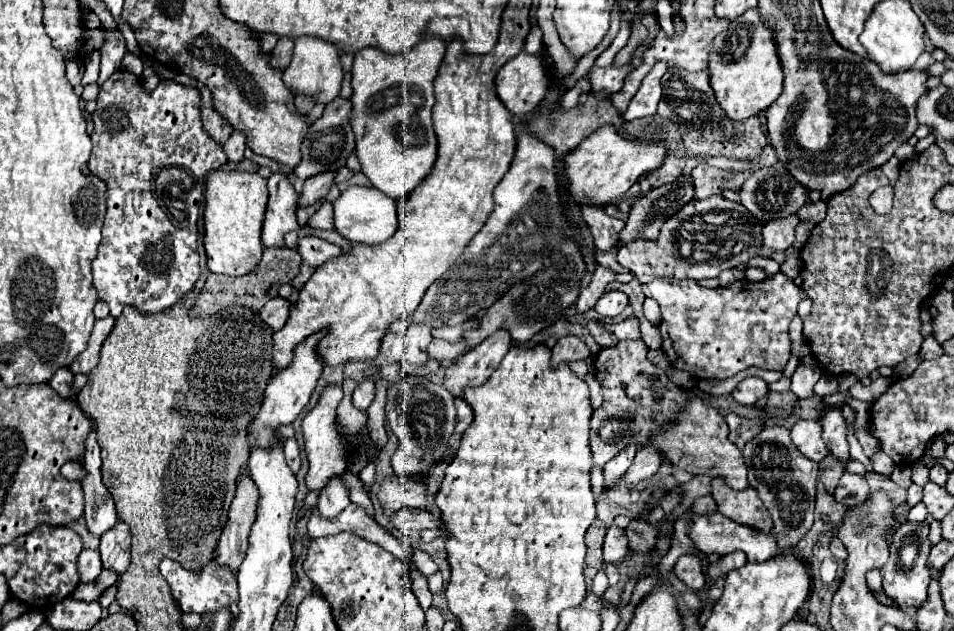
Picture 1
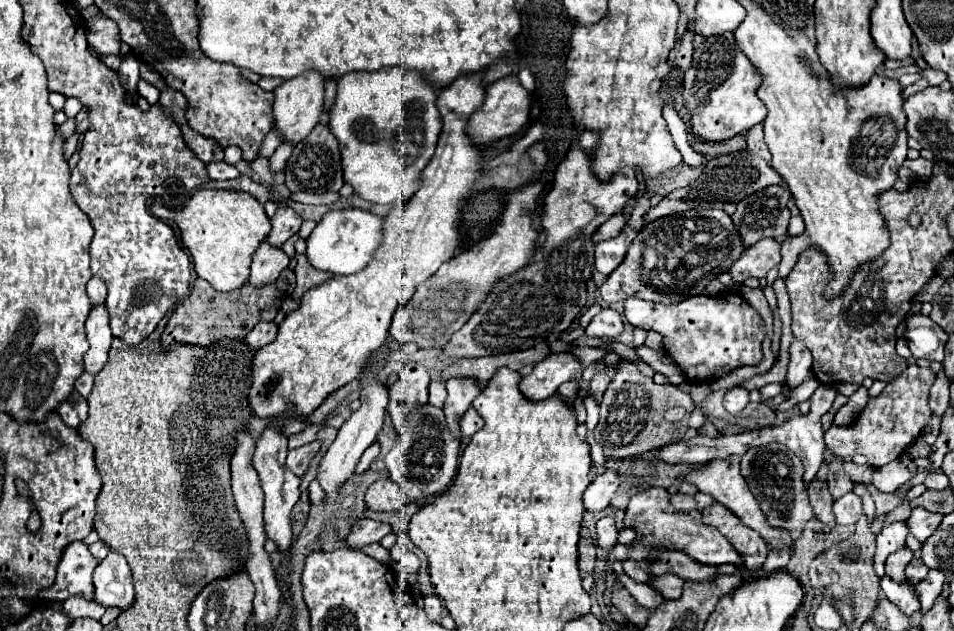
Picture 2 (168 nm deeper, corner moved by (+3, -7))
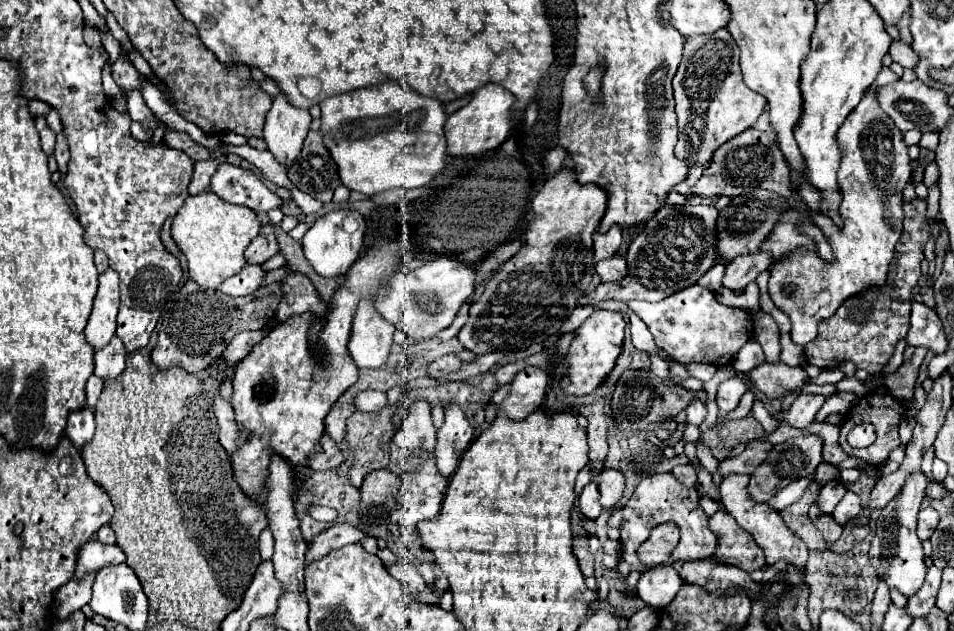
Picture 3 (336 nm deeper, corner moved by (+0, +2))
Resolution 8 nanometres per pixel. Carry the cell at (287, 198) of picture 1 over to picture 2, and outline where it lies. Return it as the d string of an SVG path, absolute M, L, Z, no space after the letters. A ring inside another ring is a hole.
M264 241L258 247L258 251L254 253L250 277L248 277L246 283L256 287L256 289L270 285L280 277L280 273L288 267L288 263L290 263L290 259L282 249L276 249L268 241Z

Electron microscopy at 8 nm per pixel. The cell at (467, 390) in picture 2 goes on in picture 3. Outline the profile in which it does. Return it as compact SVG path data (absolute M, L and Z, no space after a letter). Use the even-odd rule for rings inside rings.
M449 404L445 410L445 422L437 430L437 468L443 476L451 476L457 468L461 454L467 450L473 438L473 426L461 404Z

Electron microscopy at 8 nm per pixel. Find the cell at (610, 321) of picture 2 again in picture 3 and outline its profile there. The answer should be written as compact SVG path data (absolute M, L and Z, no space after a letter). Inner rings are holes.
M595 310L577 330L577 338L573 340L573 344L569 346L567 352L567 364L569 364L569 372L567 378L563 380L563 388L569 394L589 394L615 366L615 358L621 352L621 344L623 344L623 336L625 336L625 318L621 312L609 312L609 310Z

